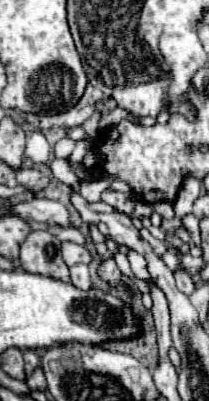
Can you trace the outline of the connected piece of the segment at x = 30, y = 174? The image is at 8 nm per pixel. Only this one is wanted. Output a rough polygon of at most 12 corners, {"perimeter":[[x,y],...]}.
{"perimeter":[[36,168],[16,172],[20,184],[34,190],[48,186],[48,176]]}

